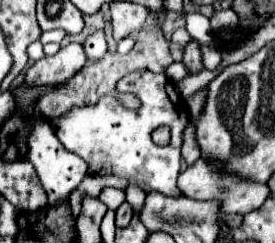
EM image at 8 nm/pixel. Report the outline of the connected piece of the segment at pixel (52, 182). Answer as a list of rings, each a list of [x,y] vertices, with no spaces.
[[[33,117],[31,119],[31,129],[29,129],[29,151],[27,151],[27,161],[33,163],[37,177],[47,193],[47,207],[57,207],[65,203],[70,194],[80,185],[87,174],[87,164],[81,157],[69,153],[57,139],[55,131],[43,117]]]

